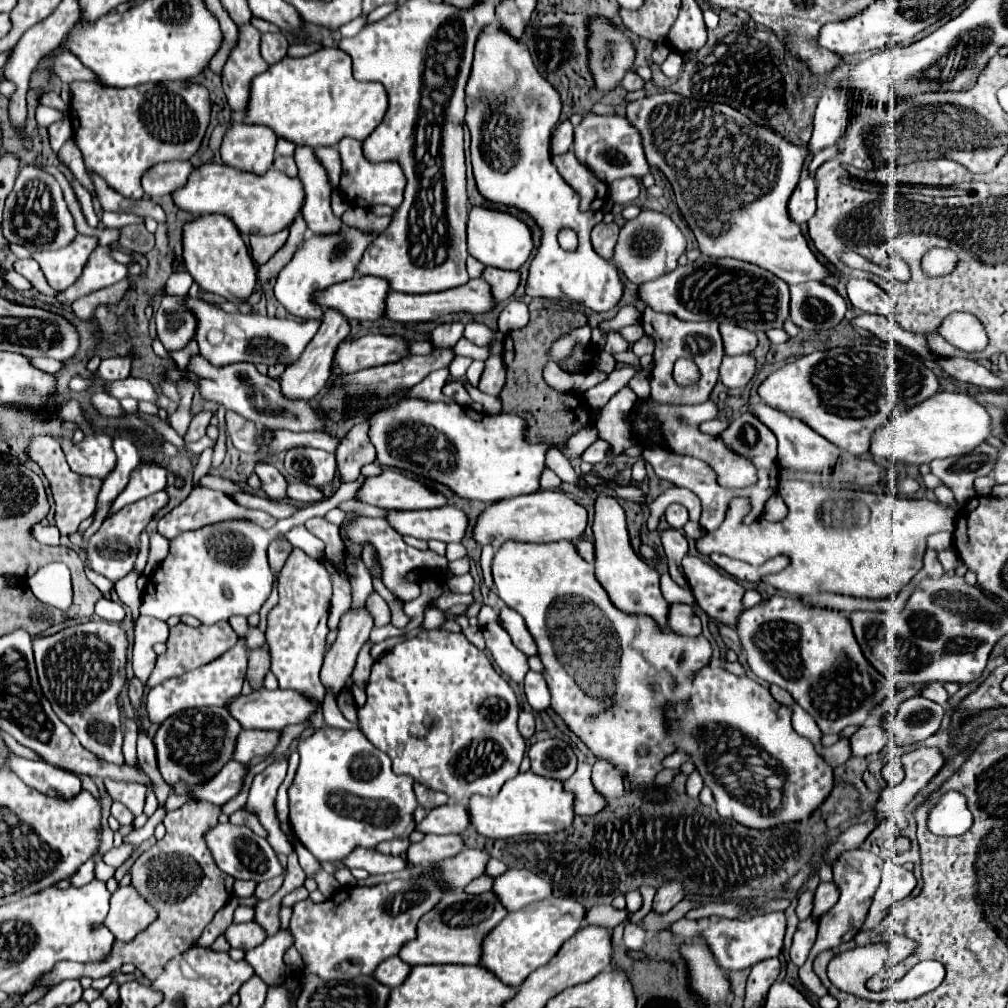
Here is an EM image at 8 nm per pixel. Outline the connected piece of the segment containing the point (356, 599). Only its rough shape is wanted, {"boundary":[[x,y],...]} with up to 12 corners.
{"boundary":[[349,557],[351,609],[371,595],[371,575],[361,557]]}

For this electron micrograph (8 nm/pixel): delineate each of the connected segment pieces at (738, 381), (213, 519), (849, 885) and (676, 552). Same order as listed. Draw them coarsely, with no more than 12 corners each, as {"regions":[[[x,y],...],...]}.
{"regions":[[[753,355],[723,357],[719,377],[743,389],[755,373]],[[203,485],[159,521],[173,539],[225,519],[265,527],[263,511],[243,509],[229,495]],[[863,849],[833,863],[839,901],[819,917],[801,983],[827,995],[813,959],[850,941],[881,881],[881,859]],[[677,529],[661,531],[671,579],[687,589],[681,559],[689,549]]]}

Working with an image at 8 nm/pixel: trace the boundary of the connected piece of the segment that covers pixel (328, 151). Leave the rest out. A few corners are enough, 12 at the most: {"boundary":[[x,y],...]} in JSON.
{"boundary":[[315,147],[313,153],[329,171],[329,183],[337,189],[341,161],[337,147]]}

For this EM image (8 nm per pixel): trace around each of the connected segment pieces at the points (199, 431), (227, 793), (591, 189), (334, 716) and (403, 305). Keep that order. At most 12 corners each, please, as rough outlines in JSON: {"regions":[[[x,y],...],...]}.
{"regions":[[[197,413],[187,429],[185,443],[205,437],[213,413]],[[229,761],[215,779],[201,783],[191,799],[215,805],[239,793],[241,763]],[[573,151],[551,159],[565,183],[579,193],[581,209],[607,201],[599,181]],[[325,695],[323,717],[327,725],[359,729],[339,711],[335,697]],[[471,279],[441,293],[391,291],[385,319],[435,321],[493,309],[489,285]]]}

